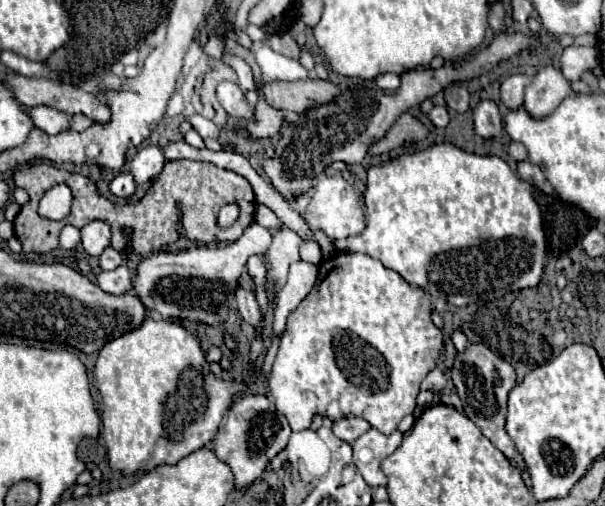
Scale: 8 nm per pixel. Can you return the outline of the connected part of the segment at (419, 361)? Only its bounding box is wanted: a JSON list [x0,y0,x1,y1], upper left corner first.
[268,253,444,433]

